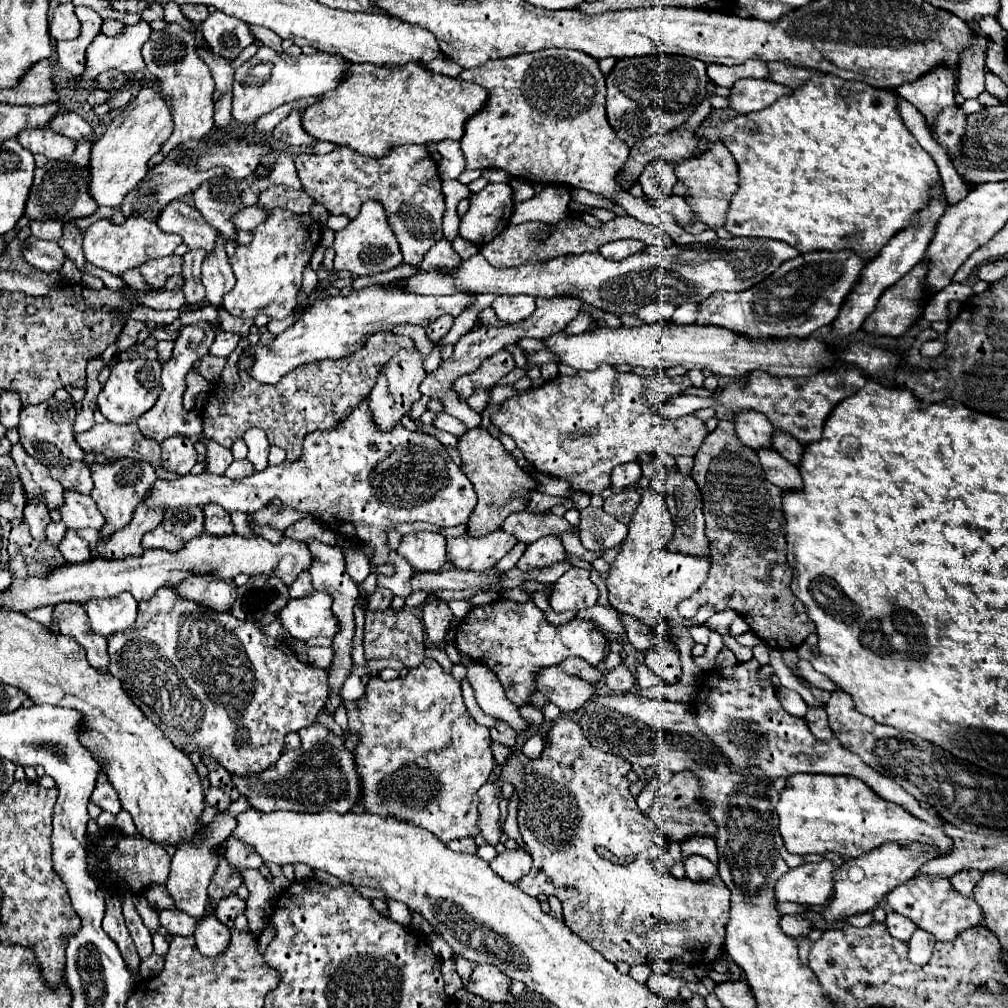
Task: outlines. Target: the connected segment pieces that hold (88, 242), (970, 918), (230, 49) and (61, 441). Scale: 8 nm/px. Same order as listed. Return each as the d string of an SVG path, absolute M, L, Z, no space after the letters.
M128 217L124 225L116 225L108 219L100 219L84 231L86 261L100 269L106 269L116 277L120 277L128 269L140 267L140 263L146 263L148 259L160 259L160 257L172 255L180 243L182 243L180 235L164 233L160 231L160 227L156 227L154 221L142 219L142 217Z
M930 877L910 879L898 885L894 891L890 891L886 901L892 909L912 919L920 929L930 931L938 941L954 939L964 929L976 927L982 919L982 911L978 903L974 899L958 895L958 891L952 891L952 885L948 879L930 879Z
M220 11L208 15L208 19L200 25L204 39L216 51L216 55L224 55L224 59L236 59L244 47L252 45L256 39L250 33L248 23L228 17Z
M56 397L44 401L44 403L38 403L38 405L22 407L18 433L20 433L20 443L24 445L26 453L36 457L46 467L66 467L66 465L70 465L70 461L82 461L84 451L78 447L78 443L74 439L74 431L72 431L74 417L76 417L74 403L58 401Z

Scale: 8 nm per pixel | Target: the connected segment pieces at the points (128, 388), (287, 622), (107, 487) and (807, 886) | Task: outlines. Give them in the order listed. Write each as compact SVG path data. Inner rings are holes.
M132 359L112 365L110 379L98 395L98 407L104 413L104 417L112 423L132 423L142 413L152 409L162 391L160 373L162 373L162 365L158 361L148 361L148 359Z
M312 593L302 599L290 599L280 611L282 625L296 639L328 637L334 639L338 633L338 621L332 613L332 597L326 593Z
M118 459L110 465L94 465L92 479L94 479L94 489L90 495L96 501L98 511L106 519L104 529L100 529L100 537L108 539L108 535L120 531L132 519L132 511L144 499L148 487L152 487L152 483L156 481L156 473L154 467L150 467L150 463L136 459Z
M824 859L820 863L804 863L784 873L776 883L778 901L796 901L804 905L824 905L832 897L832 875L836 867Z

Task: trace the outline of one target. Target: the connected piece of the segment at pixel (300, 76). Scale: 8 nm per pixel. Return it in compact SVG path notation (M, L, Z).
M260 47L260 51L234 73L234 101L232 101L232 117L238 123L254 123L258 117L274 111L278 105L284 105L288 101L304 99L304 97L320 97L340 81L344 81L348 73L346 59L336 53L322 53L316 51L312 55L282 55L268 47Z

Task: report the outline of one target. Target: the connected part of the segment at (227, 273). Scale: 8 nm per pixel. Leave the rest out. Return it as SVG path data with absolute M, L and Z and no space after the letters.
M218 235L214 253L206 255L206 261L202 265L202 285L206 289L208 303L212 307L220 307L224 293L228 293L234 287L234 283L236 279L232 275L228 257L224 253L224 237Z

